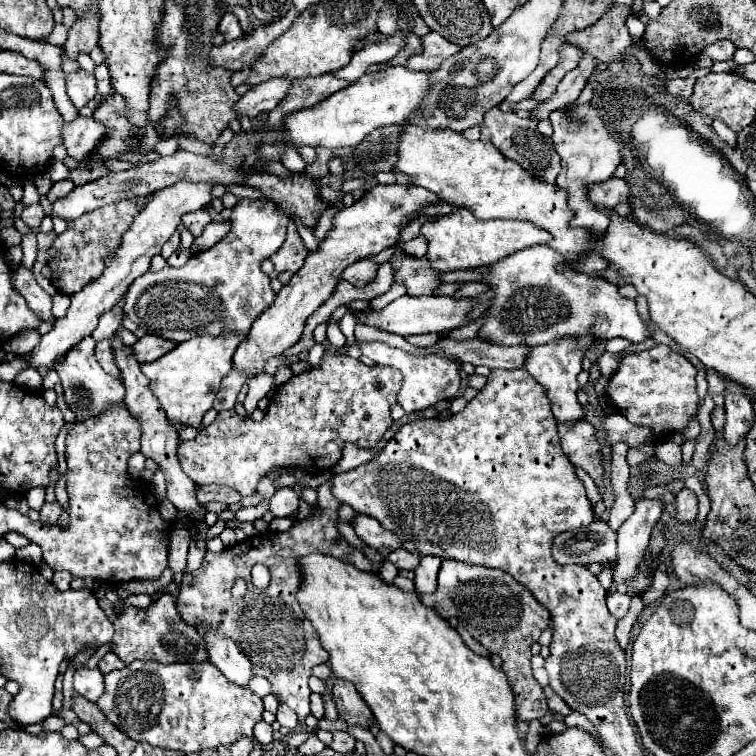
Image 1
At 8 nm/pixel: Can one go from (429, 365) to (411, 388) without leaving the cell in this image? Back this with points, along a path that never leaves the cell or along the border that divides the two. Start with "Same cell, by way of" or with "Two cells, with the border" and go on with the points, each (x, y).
Same cell, by way of (427, 376)

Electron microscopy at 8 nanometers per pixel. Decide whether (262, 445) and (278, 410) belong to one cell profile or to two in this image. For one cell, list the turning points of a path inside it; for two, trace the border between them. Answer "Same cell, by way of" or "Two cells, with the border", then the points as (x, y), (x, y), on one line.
Same cell, by way of (269, 426)

